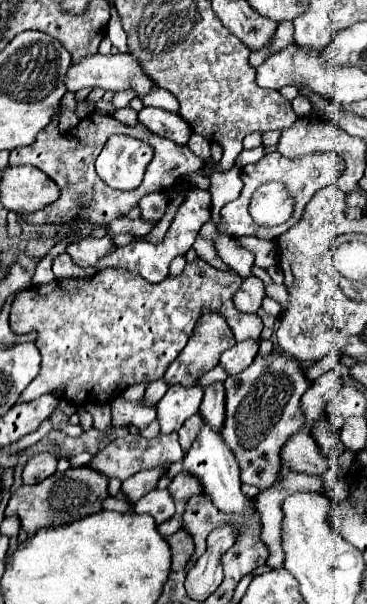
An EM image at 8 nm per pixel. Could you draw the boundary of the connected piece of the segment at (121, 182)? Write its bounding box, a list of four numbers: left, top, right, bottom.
[96,136,154,190]

